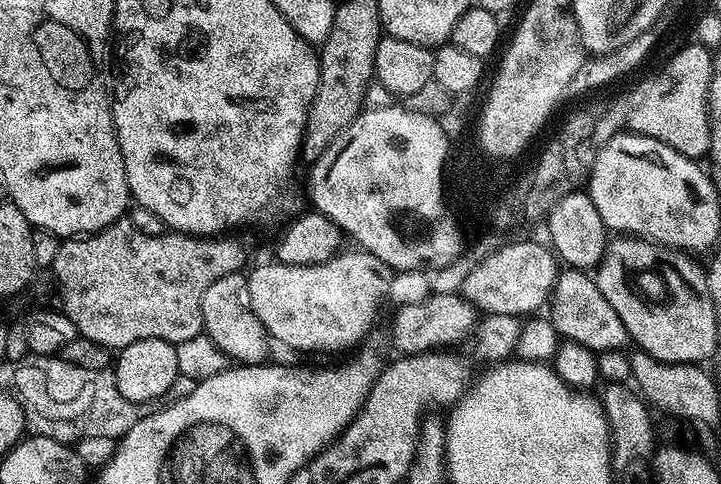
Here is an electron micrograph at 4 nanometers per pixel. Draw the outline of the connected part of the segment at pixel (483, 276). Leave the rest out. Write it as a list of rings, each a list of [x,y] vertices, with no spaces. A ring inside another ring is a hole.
[[[520,240],[517,244],[506,242],[496,254],[474,266],[458,292],[481,313],[493,312],[524,318],[549,303],[558,275],[556,264],[558,260],[551,247],[543,248],[532,240]]]

